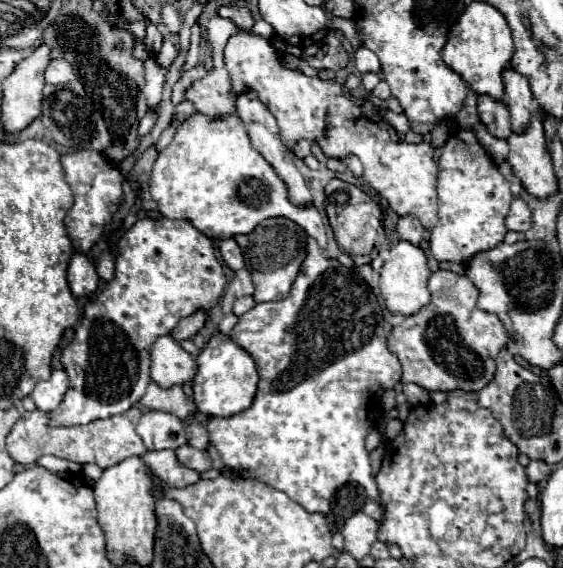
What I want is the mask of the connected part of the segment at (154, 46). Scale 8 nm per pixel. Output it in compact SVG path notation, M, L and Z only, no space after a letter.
M149 23L149 25L147 25L147 39L145 39L145 45L151 49L151 53L159 53L161 43L163 43L163 37L161 37L159 29Z

